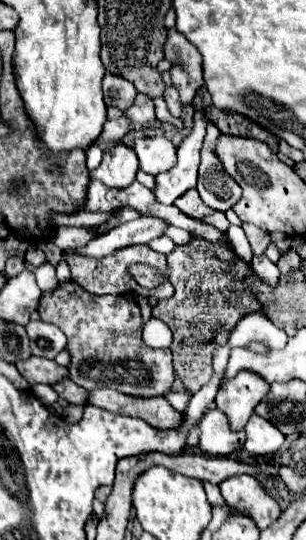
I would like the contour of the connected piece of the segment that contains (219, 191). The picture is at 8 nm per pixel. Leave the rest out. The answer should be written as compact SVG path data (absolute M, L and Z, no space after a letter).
M206 122L206 140L202 148L202 162L198 172L198 192L206 206L226 212L230 210L242 196L242 188L224 174L218 158L214 158L214 142L218 138L216 126Z

